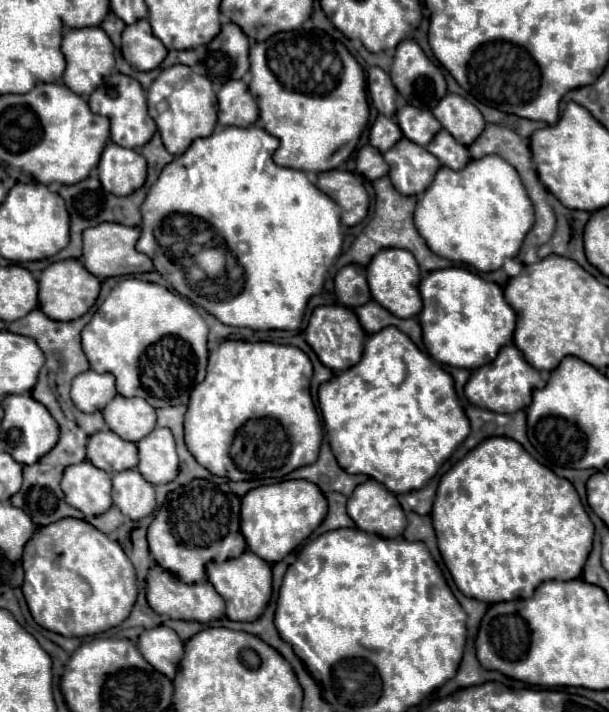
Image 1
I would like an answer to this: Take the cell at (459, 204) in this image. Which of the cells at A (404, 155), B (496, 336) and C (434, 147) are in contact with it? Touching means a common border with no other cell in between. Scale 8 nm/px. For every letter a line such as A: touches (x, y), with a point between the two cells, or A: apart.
A: touches (430, 183)
B: touches (469, 267)
C: touches (456, 169)

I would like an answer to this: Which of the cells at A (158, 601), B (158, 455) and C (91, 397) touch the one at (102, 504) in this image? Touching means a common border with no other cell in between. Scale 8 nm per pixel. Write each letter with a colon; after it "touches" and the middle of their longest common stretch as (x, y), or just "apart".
A: apart
B: apart
C: apart

